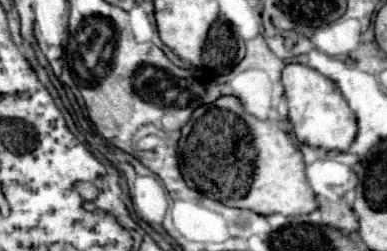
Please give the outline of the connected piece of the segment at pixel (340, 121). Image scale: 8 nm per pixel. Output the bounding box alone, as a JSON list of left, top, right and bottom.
[282,64,356,152]

